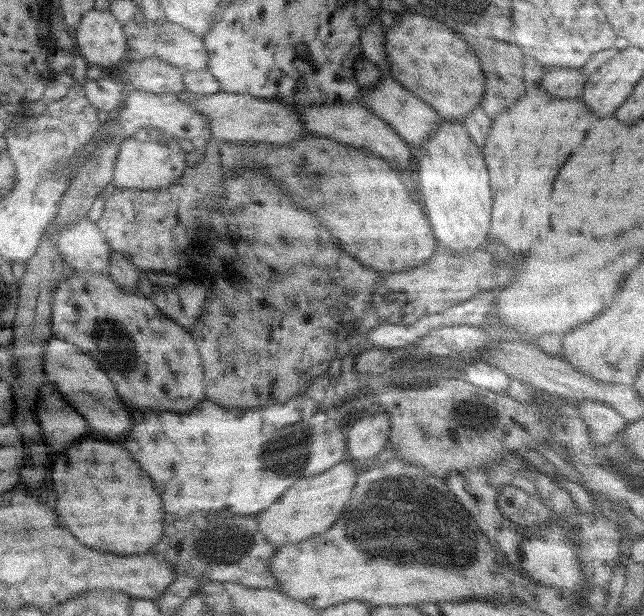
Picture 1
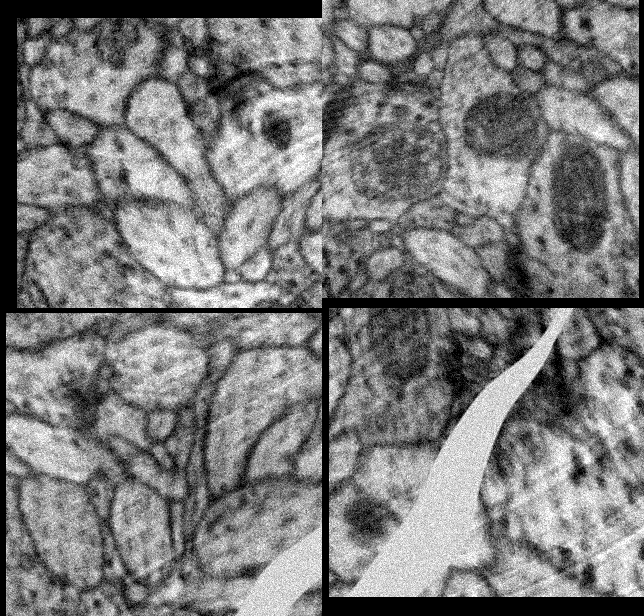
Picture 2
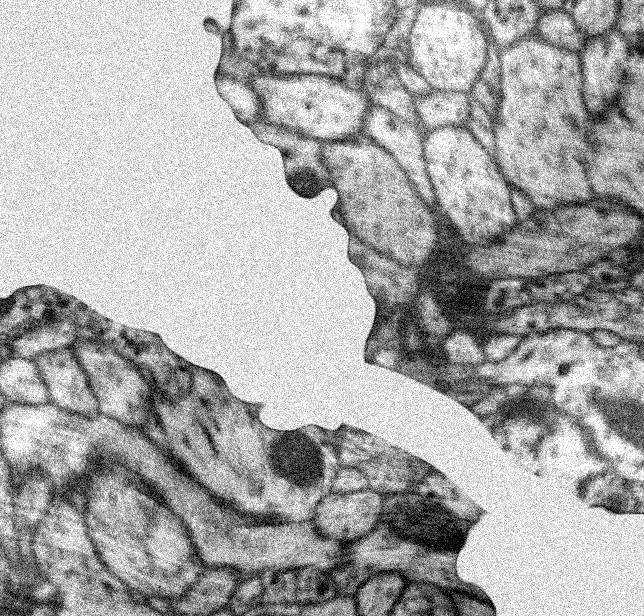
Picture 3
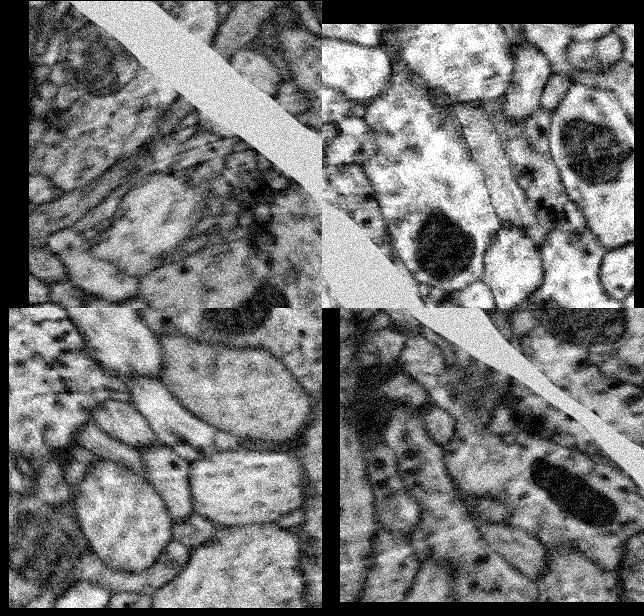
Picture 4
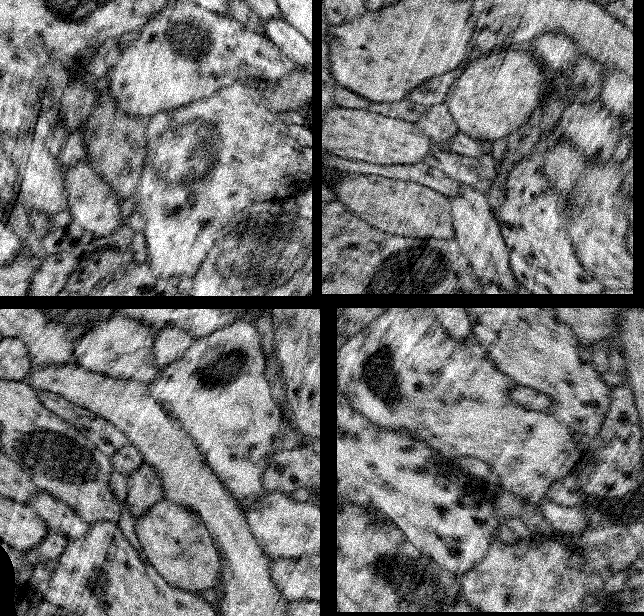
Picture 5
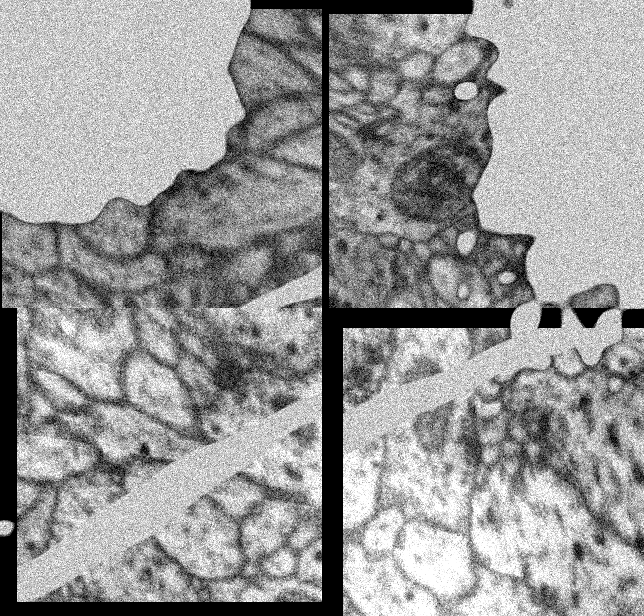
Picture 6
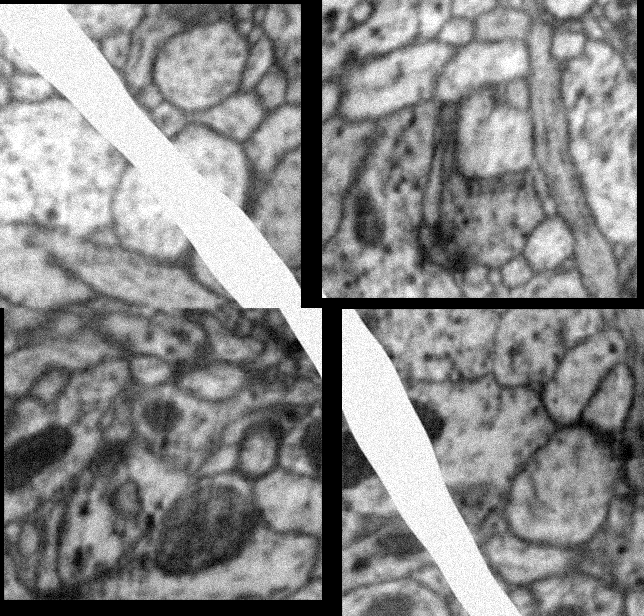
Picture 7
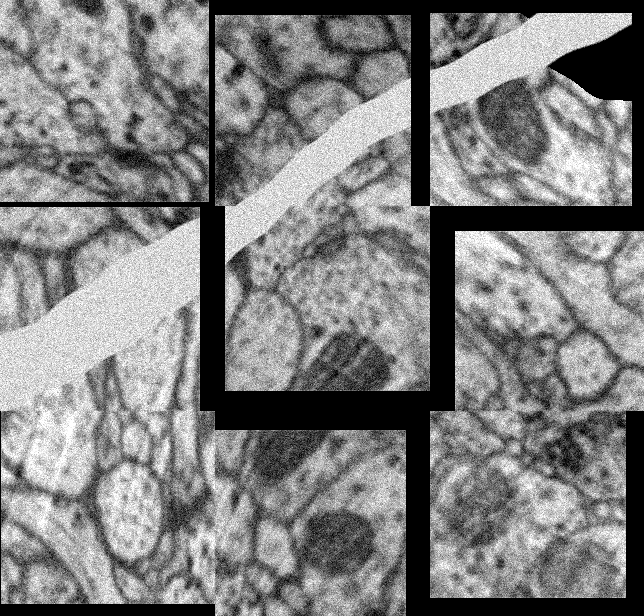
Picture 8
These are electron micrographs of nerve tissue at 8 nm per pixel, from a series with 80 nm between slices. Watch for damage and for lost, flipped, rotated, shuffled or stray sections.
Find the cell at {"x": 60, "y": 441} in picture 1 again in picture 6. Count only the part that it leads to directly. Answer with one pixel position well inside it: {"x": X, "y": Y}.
{"x": 81, "y": 345}

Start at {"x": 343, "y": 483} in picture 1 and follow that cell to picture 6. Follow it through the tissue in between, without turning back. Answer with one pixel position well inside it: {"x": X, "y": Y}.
{"x": 444, "y": 562}

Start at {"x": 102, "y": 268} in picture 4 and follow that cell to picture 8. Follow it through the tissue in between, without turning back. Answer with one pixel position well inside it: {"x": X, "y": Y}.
{"x": 269, "y": 543}

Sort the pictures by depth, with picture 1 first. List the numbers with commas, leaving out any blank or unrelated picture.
1, 7, 4, 3, 5, 8, 6, 2

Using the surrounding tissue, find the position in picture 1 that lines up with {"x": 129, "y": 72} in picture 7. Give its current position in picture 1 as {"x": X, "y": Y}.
{"x": 517, "y": 87}

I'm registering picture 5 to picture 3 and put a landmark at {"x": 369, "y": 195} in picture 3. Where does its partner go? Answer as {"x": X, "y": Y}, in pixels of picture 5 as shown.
{"x": 411, "y": 215}

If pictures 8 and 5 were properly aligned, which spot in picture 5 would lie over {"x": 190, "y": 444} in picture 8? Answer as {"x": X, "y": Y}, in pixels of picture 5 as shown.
{"x": 451, "y": 167}

